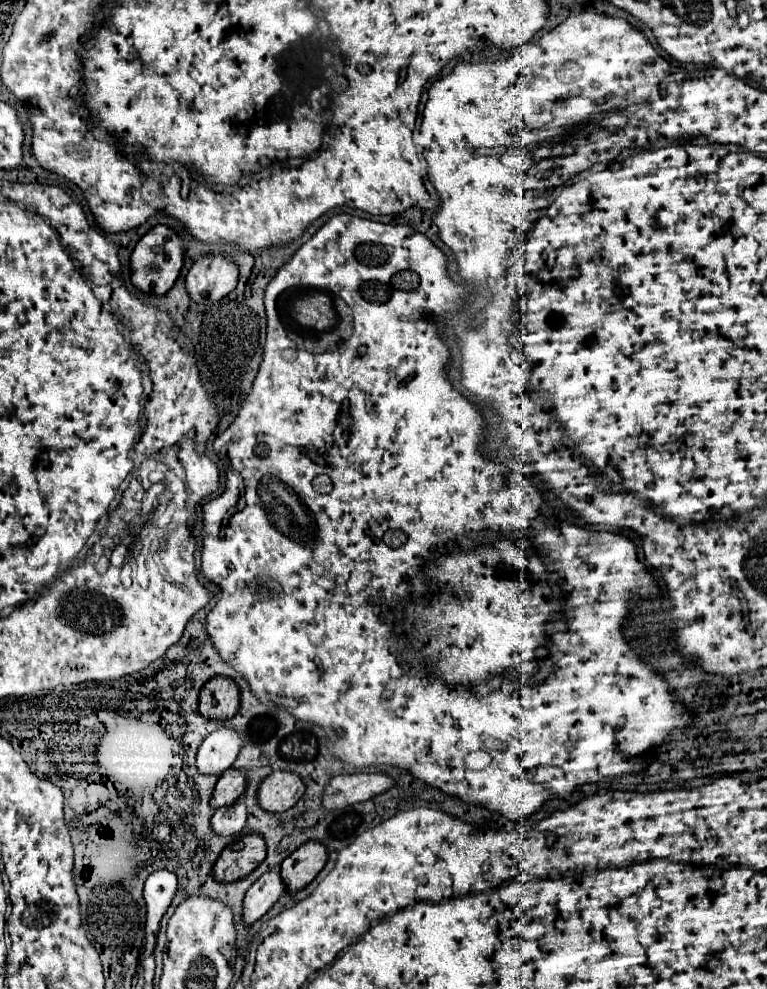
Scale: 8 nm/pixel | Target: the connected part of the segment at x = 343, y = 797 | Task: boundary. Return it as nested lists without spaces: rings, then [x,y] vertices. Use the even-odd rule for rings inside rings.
[[[351,773],[333,777],[325,789],[323,803],[329,809],[341,809],[359,801],[373,799],[375,795],[391,789],[395,779],[387,773]]]

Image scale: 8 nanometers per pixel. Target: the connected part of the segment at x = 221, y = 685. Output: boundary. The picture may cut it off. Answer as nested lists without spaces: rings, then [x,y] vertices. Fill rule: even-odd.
[[[213,677],[205,683],[199,697],[199,711],[209,719],[231,719],[239,711],[239,685],[231,677]]]

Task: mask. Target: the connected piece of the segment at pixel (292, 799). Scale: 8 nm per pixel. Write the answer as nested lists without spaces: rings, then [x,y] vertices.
[[[275,771],[263,779],[257,799],[271,813],[283,813],[293,807],[305,793],[303,779],[293,771]]]

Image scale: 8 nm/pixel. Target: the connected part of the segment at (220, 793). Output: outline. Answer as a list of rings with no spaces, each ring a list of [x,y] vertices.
[[[227,769],[213,791],[213,805],[215,807],[223,807],[229,803],[235,803],[247,789],[247,775],[241,769]]]

